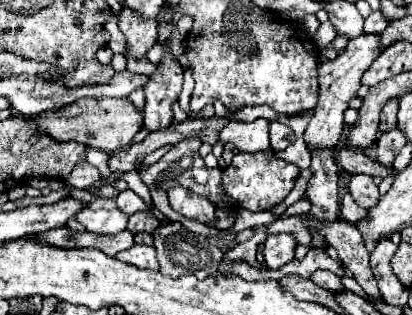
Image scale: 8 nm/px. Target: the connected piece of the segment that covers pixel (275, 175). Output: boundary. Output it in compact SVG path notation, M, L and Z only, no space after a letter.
M271 149L259 153L237 153L231 161L231 167L223 171L223 187L231 201L235 201L239 207L249 211L267 211L291 193L299 171L301 169L297 165L279 159Z

